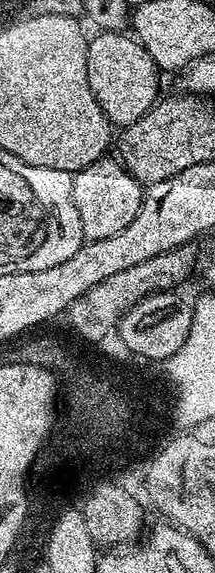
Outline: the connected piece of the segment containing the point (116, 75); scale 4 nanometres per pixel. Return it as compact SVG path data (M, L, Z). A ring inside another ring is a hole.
M100 31L87 41L87 73L89 86L112 125L126 130L141 118L160 99L159 76L161 70L149 58L143 45L134 35L123 32ZM120 124L120 125L119 125Z

